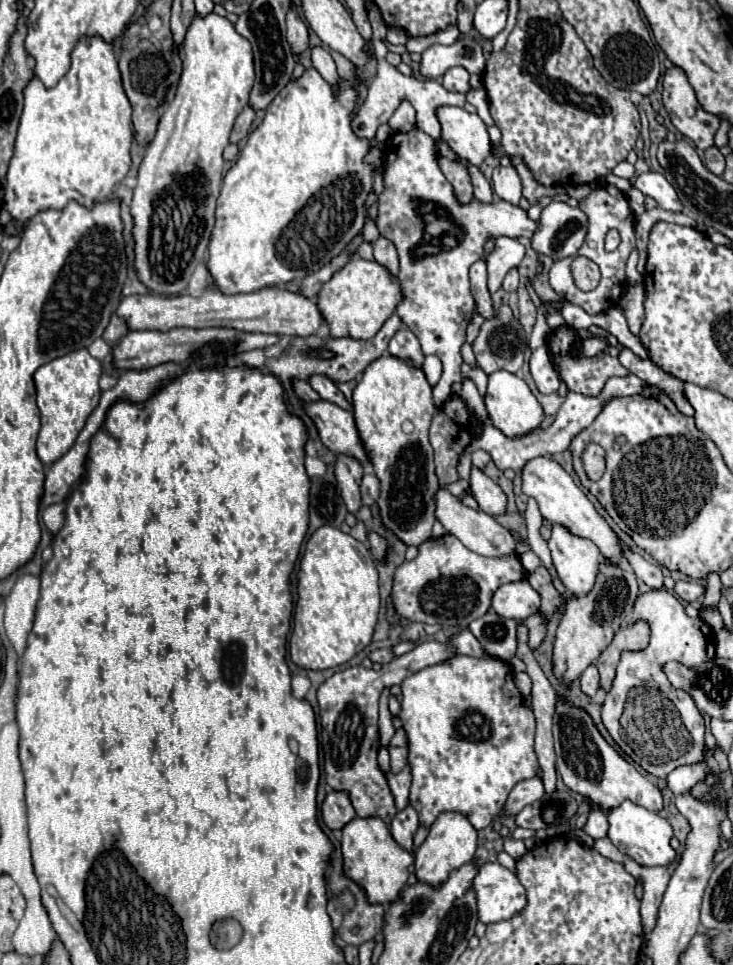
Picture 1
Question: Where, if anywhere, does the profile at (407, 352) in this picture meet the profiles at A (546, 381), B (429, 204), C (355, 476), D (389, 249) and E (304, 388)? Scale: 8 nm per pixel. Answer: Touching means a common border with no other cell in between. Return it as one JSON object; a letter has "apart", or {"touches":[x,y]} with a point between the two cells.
{"A":"apart","B":{"touches":[416,338]},"C":"apart","D":"apart","E":"apart"}

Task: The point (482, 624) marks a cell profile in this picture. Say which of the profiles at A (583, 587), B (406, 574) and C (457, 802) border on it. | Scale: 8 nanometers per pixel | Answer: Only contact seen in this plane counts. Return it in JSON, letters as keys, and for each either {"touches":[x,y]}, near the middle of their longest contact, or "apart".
{"A":"apart","B":{"touches":[480,617]},"C":{"touches":[499,658]}}

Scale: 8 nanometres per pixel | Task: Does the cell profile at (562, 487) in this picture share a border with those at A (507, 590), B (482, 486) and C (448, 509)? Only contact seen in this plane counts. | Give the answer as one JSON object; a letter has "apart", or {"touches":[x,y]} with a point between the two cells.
{"A":"apart","B":"apart","C":"apart"}

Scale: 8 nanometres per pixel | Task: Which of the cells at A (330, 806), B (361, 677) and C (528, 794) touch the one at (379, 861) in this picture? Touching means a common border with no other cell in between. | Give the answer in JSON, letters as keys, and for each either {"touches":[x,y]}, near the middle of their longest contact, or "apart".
{"A":{"touches":[346,823]},"B":{"touches":[374,816]},"C":"apart"}

